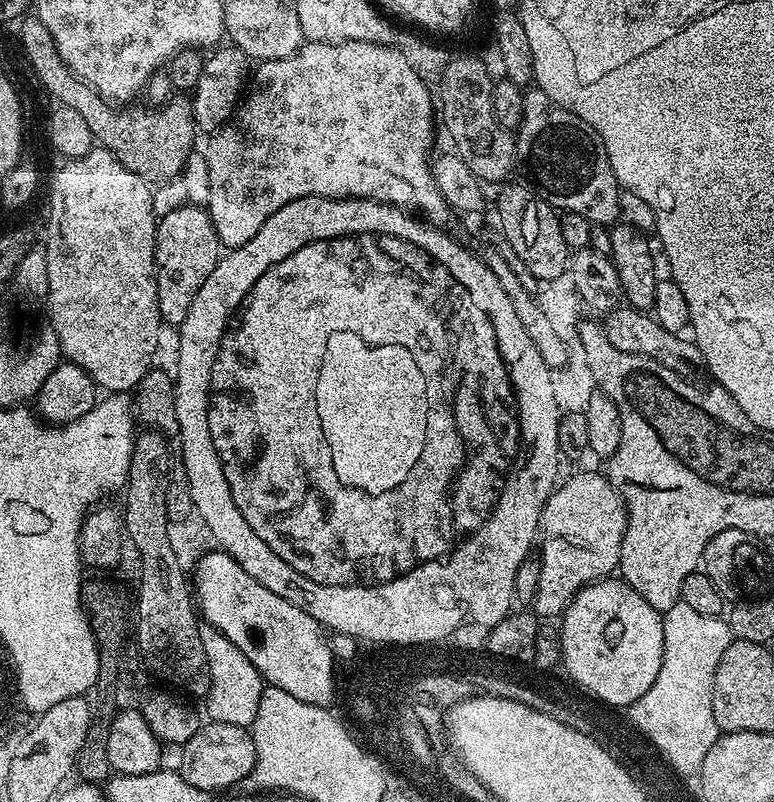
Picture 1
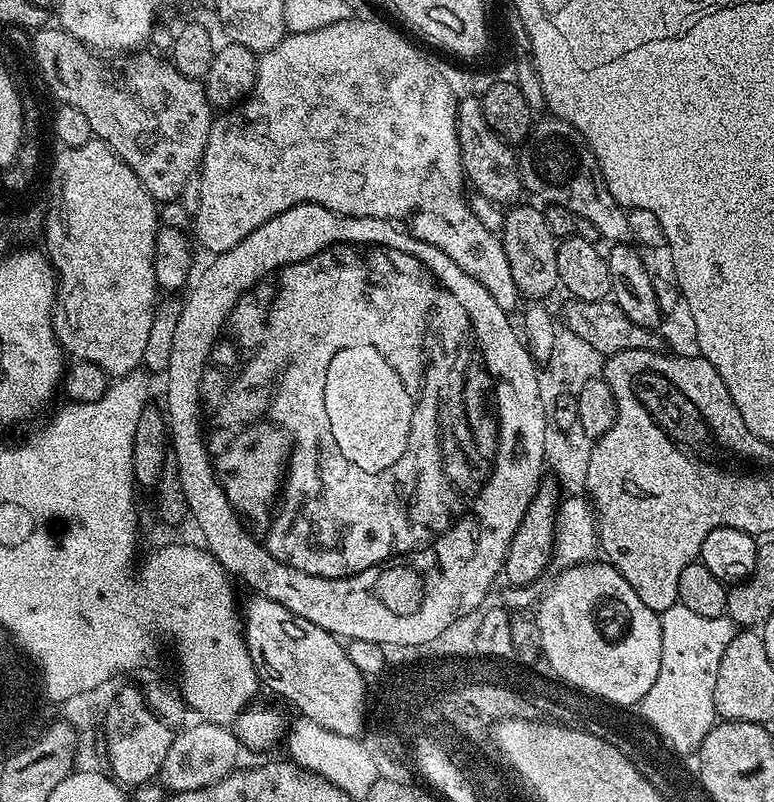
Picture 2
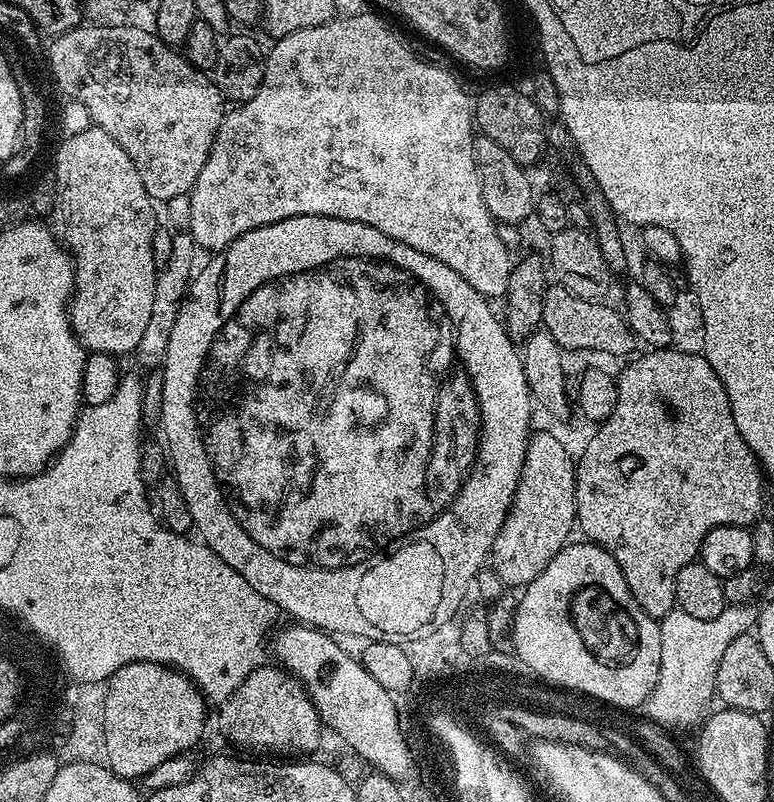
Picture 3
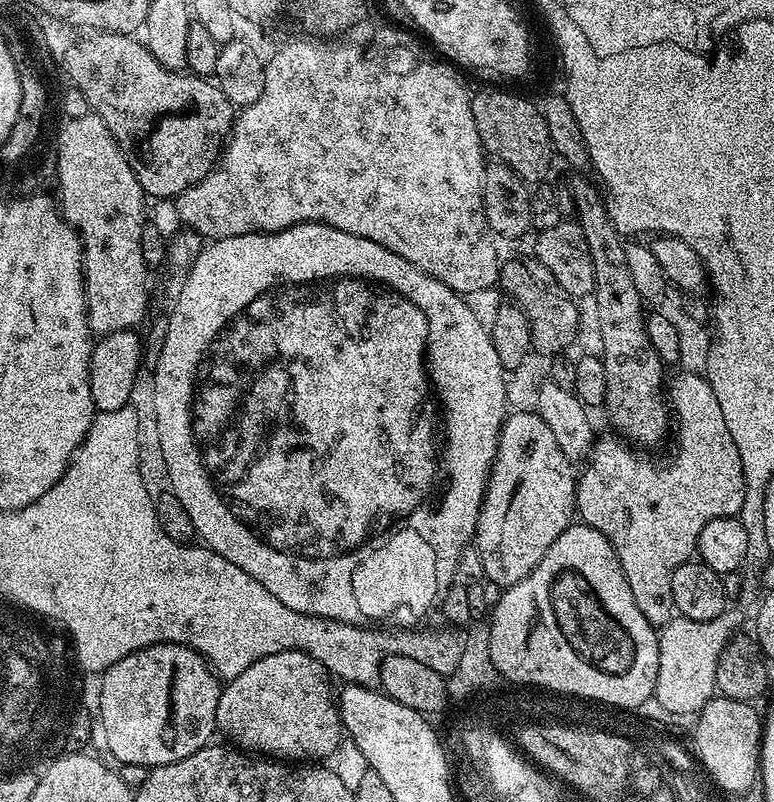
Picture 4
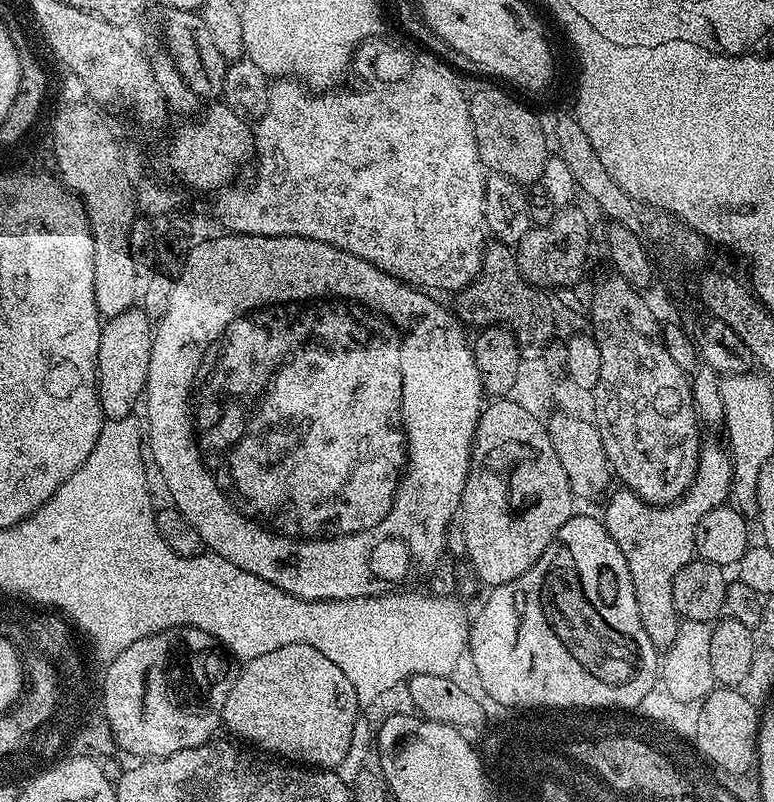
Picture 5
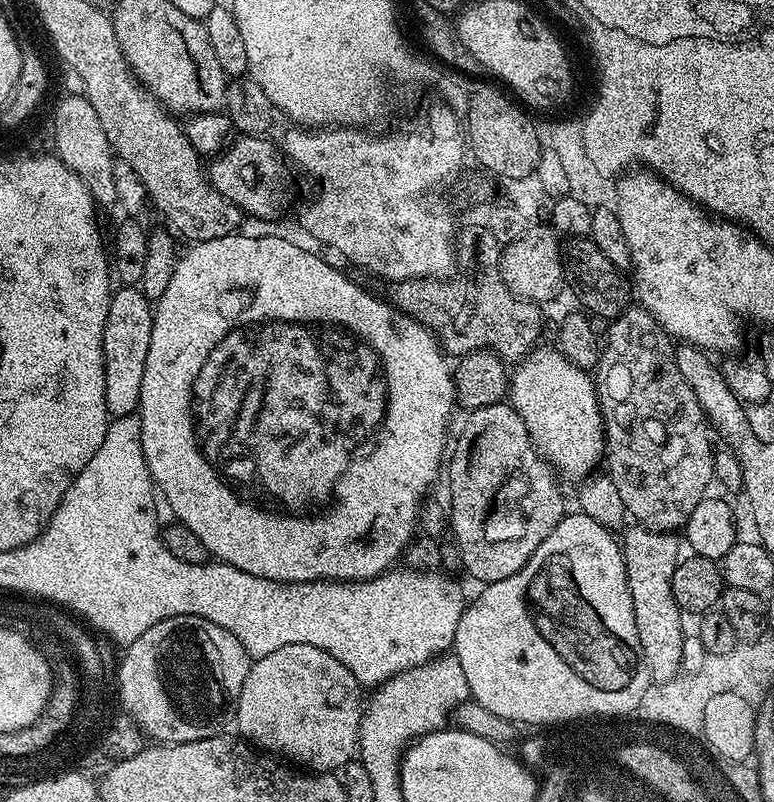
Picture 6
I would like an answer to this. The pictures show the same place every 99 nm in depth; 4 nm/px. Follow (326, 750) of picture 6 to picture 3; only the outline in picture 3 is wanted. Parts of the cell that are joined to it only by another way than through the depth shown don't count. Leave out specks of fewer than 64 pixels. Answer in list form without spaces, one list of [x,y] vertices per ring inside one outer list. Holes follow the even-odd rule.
[[[264,664],[255,669],[219,707],[218,726],[232,744],[256,754],[308,754],[319,746],[323,725],[303,684],[282,668]]]

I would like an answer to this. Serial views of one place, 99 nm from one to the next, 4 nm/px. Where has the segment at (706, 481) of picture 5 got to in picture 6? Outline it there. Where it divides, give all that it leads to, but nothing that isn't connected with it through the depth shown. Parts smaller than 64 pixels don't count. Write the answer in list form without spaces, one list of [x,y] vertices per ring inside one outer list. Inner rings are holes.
[[[628,526],[623,529],[622,547],[630,598],[634,602],[634,626],[638,626],[638,639],[642,641],[642,654],[646,654],[650,674],[670,677],[680,663],[686,635],[686,620],[684,624],[685,617],[674,598],[672,585],[674,570],[682,559],[681,541],[676,541],[677,537],[671,532],[655,532],[643,526],[632,527],[636,528]]]

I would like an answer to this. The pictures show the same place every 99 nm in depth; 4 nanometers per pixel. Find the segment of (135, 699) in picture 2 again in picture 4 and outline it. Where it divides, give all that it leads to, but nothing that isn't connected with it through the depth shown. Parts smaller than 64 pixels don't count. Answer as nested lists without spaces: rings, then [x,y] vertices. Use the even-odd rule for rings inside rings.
[[[153,646],[117,664],[110,674],[112,714],[108,714],[108,720],[112,720],[112,738],[105,738],[104,748],[117,765],[133,764],[149,770],[166,766],[190,758],[213,739],[222,684],[201,652],[186,646]],[[156,674],[160,674],[162,692],[168,692],[158,700]],[[156,712],[168,716],[168,740],[156,740]]]

